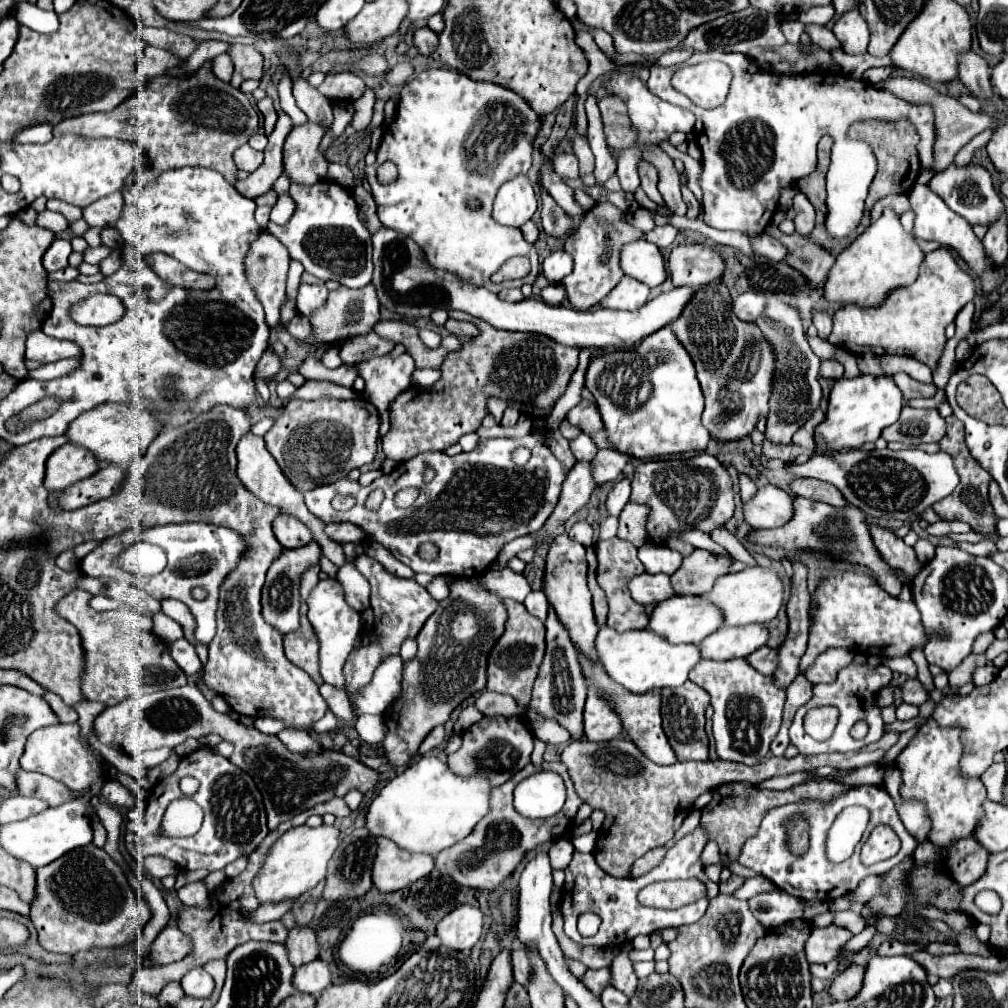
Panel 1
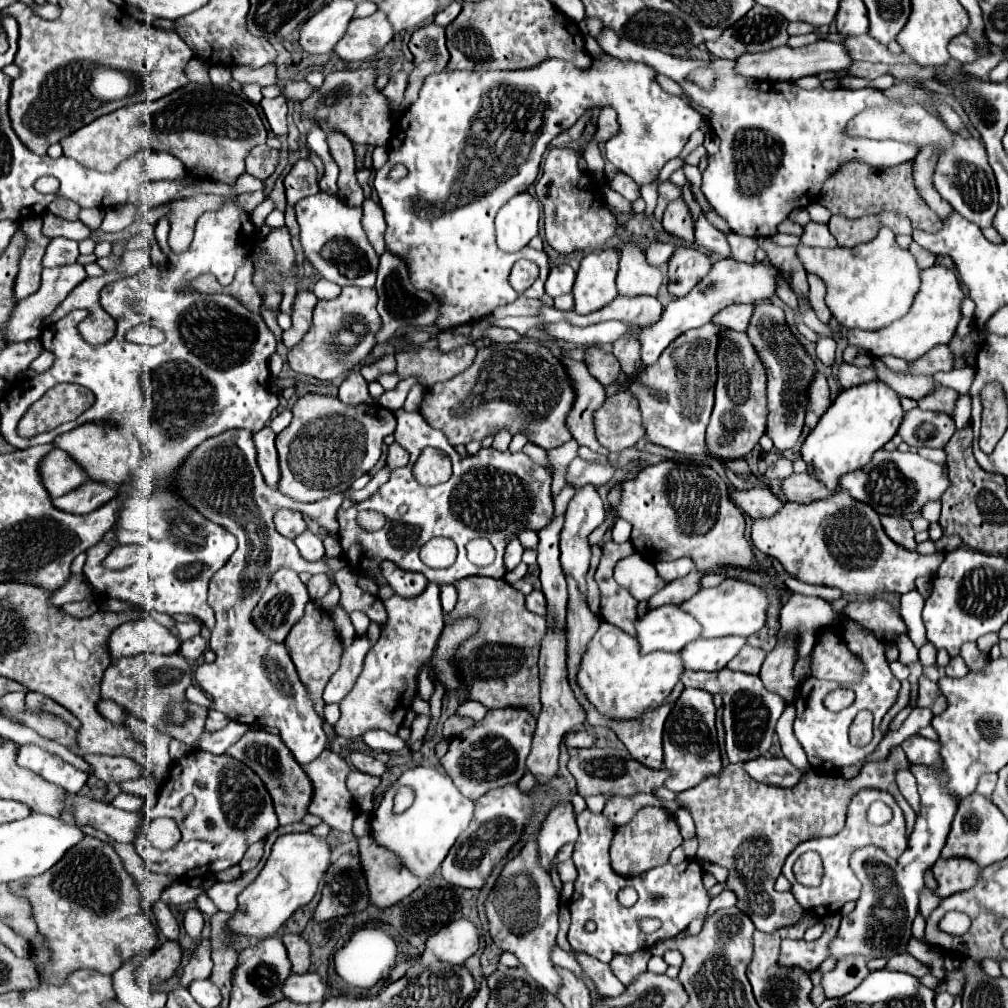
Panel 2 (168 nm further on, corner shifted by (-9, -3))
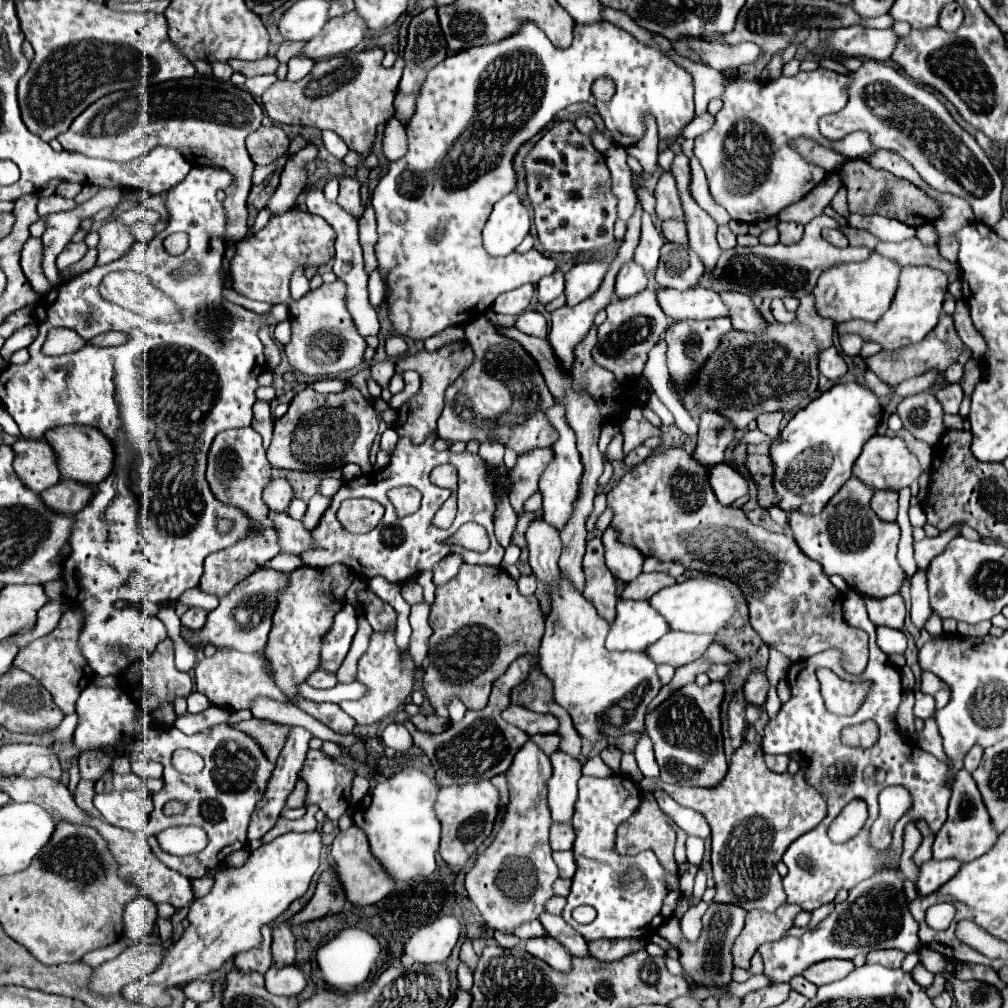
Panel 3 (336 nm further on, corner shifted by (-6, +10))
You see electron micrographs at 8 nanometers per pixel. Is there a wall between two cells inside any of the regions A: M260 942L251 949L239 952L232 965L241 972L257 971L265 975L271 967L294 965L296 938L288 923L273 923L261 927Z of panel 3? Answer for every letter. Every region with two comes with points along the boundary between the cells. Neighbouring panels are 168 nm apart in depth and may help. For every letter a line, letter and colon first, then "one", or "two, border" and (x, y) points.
A: two, border (271, 925), (270, 955), (273, 966)

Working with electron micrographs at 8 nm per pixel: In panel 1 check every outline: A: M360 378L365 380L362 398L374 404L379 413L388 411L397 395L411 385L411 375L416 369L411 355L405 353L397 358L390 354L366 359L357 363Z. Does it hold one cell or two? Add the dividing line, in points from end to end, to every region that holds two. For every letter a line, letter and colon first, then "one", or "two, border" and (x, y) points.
A: one

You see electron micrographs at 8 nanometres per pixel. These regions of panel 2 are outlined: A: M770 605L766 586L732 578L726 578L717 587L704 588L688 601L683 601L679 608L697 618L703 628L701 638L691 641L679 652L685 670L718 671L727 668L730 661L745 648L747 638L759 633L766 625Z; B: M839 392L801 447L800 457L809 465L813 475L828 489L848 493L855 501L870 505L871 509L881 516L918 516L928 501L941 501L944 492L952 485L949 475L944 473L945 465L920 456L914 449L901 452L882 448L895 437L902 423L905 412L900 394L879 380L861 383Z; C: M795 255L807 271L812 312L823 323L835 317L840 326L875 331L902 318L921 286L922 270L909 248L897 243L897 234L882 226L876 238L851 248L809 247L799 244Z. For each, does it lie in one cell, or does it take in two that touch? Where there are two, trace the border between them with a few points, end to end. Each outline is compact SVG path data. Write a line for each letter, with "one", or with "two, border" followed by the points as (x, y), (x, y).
A: two, border (747, 637), (739, 634), (727, 634), (701, 638)
B: two, border (882, 448), (859, 468), (844, 473), (838, 479), (839, 489)
C: two, border (807, 274), (815, 274), (823, 282), (825, 287), (825, 304), (833, 315)

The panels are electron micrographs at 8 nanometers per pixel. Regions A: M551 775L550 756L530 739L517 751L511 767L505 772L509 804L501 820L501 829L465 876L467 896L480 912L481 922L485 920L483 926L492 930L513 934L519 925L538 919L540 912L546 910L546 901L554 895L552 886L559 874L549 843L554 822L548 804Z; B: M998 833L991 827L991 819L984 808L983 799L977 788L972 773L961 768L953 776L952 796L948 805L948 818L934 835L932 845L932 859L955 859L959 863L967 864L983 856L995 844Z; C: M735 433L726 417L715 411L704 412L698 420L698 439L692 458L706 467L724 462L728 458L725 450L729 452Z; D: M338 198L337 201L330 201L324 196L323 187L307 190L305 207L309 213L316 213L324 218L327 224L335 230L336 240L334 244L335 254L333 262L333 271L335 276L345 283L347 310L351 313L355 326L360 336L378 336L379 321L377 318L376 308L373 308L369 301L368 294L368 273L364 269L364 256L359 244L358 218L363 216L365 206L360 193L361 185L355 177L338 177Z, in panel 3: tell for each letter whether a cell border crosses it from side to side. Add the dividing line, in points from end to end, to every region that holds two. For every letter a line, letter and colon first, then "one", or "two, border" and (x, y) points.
A: one
B: one
C: one
D: two, border (336, 203), (347, 211), (357, 219)

